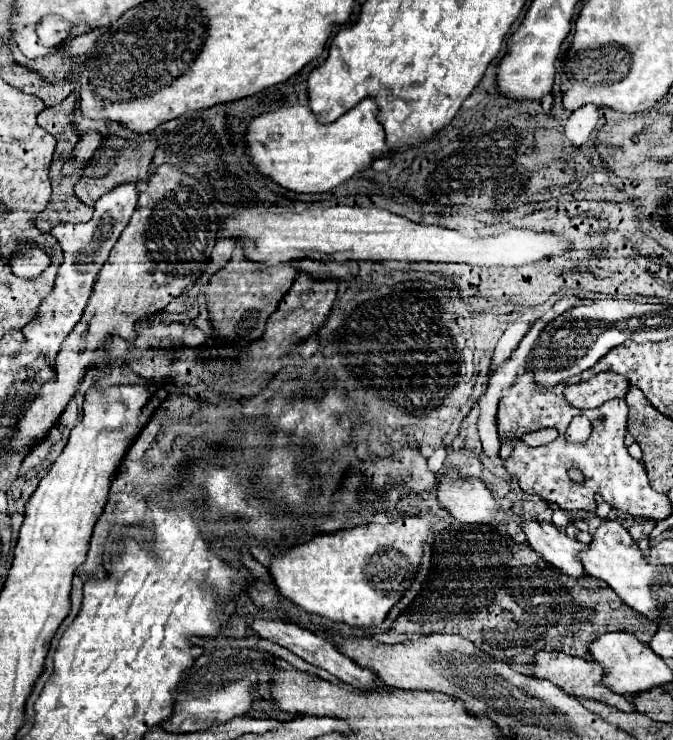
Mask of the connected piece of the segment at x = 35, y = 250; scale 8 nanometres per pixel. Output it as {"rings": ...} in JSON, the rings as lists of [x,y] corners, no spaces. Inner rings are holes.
{"rings":[[[24,245],[24,251],[20,251],[20,255],[14,257],[14,267],[12,273],[16,273],[18,277],[38,277],[48,265],[50,265],[50,257],[38,247],[38,245]]]}

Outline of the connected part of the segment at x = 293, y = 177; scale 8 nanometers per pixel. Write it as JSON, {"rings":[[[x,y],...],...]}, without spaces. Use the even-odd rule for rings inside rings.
{"rings":[[[374,99],[360,101],[352,111],[344,113],[330,125],[320,125],[306,105],[280,107],[254,117],[246,131],[248,155],[260,169],[260,175],[272,179],[280,187],[294,193],[326,193],[348,181],[354,173],[372,165],[374,157],[388,151],[384,129],[380,127]]]}

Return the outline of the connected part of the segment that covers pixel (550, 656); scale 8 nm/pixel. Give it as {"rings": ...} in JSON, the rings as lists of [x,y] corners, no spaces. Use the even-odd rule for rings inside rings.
{"rings":[[[538,651],[534,661],[532,661],[532,677],[540,677],[540,679],[548,679],[552,681],[556,687],[560,687],[566,695],[572,695],[572,697],[582,697],[582,699],[594,699],[594,701],[602,701],[610,707],[616,707],[620,711],[634,711],[632,703],[610,691],[608,687],[602,685],[602,667],[600,663],[596,661],[588,661],[588,659],[582,659],[582,657],[572,657],[572,655],[564,655],[560,651]]]}

